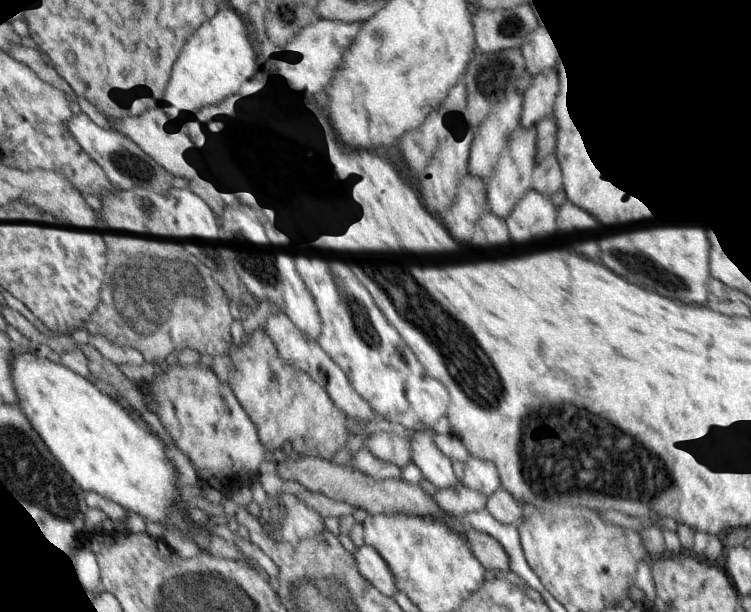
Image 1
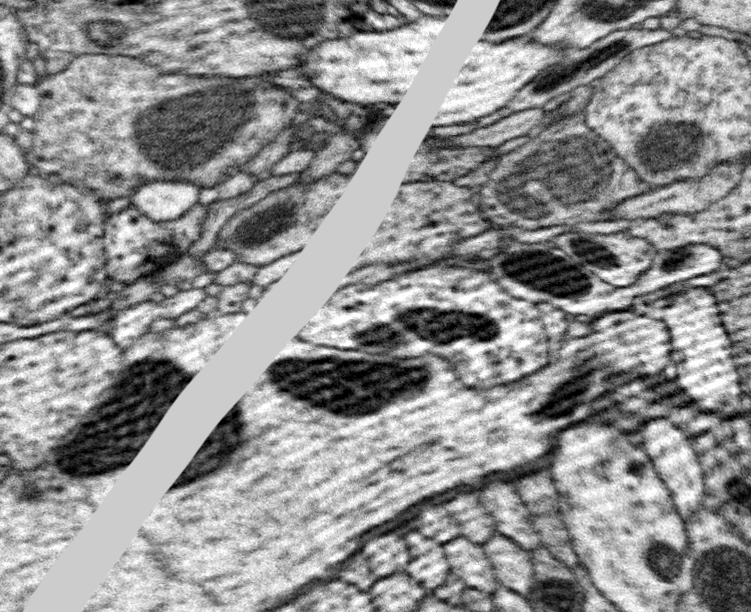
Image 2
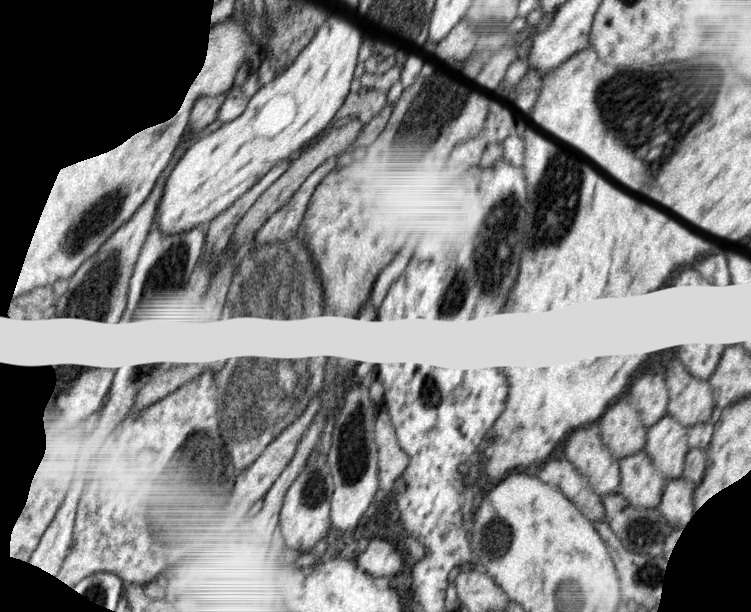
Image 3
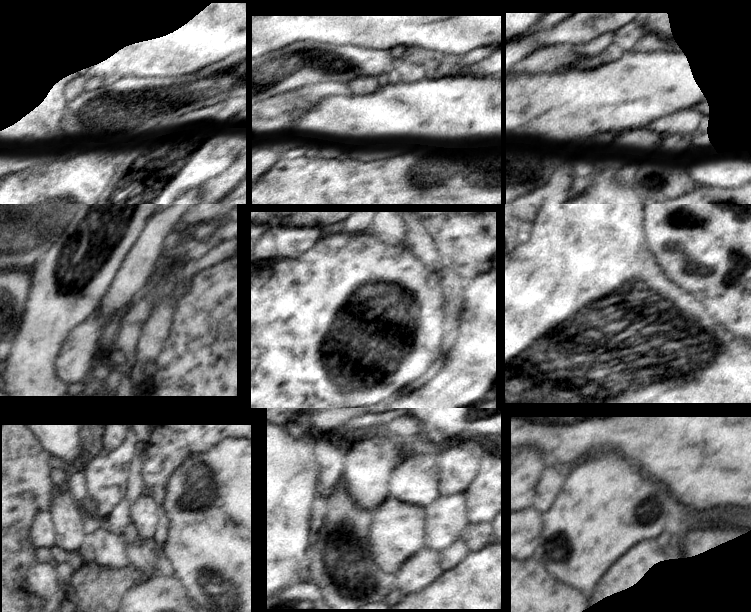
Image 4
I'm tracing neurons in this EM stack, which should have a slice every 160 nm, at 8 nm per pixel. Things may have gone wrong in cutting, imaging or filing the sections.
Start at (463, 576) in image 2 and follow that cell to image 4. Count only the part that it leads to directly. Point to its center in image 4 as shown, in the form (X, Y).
(446, 519)

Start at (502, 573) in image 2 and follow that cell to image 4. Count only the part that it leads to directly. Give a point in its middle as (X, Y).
(397, 530)

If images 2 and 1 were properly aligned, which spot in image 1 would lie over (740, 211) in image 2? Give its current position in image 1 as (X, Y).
(60, 156)

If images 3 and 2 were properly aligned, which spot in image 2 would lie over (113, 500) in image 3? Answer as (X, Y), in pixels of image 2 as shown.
(713, 69)

